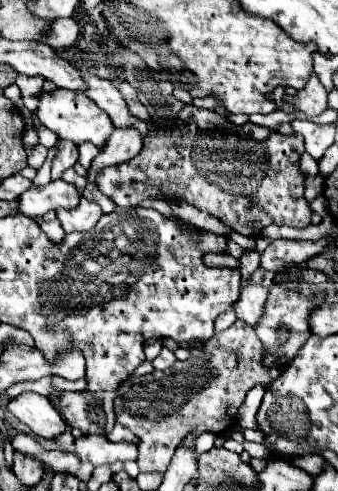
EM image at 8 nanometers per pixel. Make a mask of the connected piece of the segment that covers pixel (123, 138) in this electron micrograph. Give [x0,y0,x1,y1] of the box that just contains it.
[88,130,142,184]

